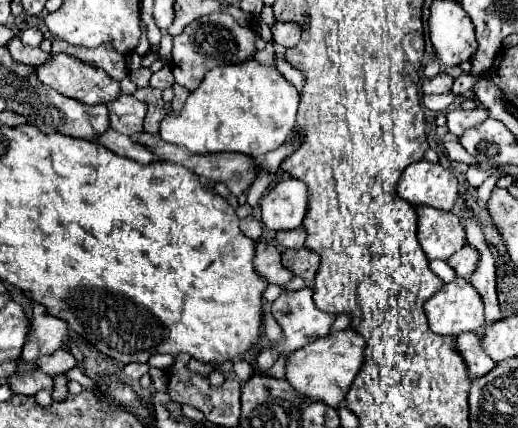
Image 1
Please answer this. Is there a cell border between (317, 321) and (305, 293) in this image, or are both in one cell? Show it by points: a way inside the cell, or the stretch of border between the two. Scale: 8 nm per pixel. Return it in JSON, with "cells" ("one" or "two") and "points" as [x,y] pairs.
{"cells":"one","points":[[312,324]]}

